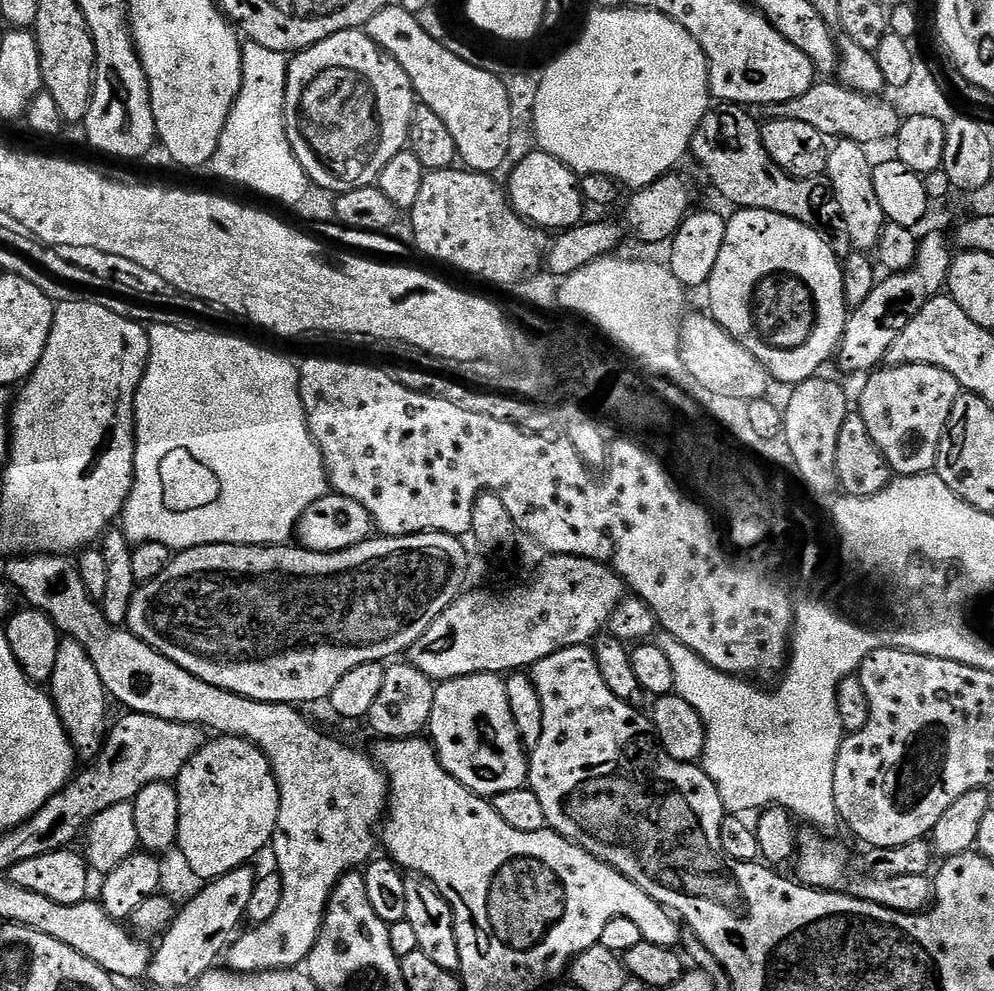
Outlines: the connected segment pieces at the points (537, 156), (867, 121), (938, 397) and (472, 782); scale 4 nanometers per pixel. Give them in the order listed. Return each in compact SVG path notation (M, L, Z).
M539 148L526 155L510 174L506 191L509 203L520 216L544 230L573 228L583 221L586 201L579 184L579 175L562 161Z
M819 81L806 92L790 102L771 104L767 107L767 117L794 118L798 122L807 122L823 136L835 139L856 141L865 146L871 146L882 140L895 139L900 129L902 119L895 105L883 97L859 92L855 88L848 88L843 83Z
M893 364L875 369L865 380L858 415L866 422L888 467L900 478L918 478L923 472L932 472L940 458L940 444L954 402L962 394L958 378L945 368L929 364Z
M497 673L470 674L437 683L434 710L430 710L426 732L440 759L440 765L470 791L491 798L506 794L506 790L518 790L527 785L530 756L520 741L518 726L514 726L514 714L510 714L510 698L506 698L504 680Z

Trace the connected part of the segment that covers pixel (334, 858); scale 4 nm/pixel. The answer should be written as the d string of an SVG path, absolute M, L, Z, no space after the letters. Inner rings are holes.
M16 554L5 562L3 579L19 595L20 592L24 595L23 603L27 607L37 608L42 614L46 614L60 633L76 640L88 651L94 662L94 670L98 670L98 678L102 678L102 686L109 697L115 703L117 700L118 703L125 704L128 712L146 714L170 722L195 724L212 734L248 740L253 746L260 748L270 762L280 795L278 822L274 826L270 853L276 859L275 871L282 878L282 902L278 902L274 918L270 918L265 924L249 927L249 932L241 931L231 941L226 952L227 967L234 972L269 972L275 968L303 965L324 924L324 912L328 909L328 899L334 886L347 872L367 865L373 859L372 851L378 848L378 829L385 819L388 806L387 776L380 771L379 764L367 751L359 752L358 749L327 736L300 713L303 711L299 707L251 700L230 690L210 686L210 682L194 678L194 674L170 662L170 658L142 642L142 638L128 631L127 627L109 625L103 616L101 605L89 595L83 585L82 574L77 565L68 560L71 559L64 554Z

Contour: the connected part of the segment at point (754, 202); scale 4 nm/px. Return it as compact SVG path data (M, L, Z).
M720 102L709 107L692 139L691 159L696 159L704 167L704 172L712 179L713 186L733 204L731 206L733 209L770 210L794 218L803 224L823 225L824 207L830 204L832 196L832 187L827 175L814 178L794 178L790 174L786 174L786 170L782 170L782 166L778 166L778 162L774 162L774 158L770 158L770 154L766 154L760 133L761 125L756 124L755 118L748 112L751 111L745 105L727 102Z

